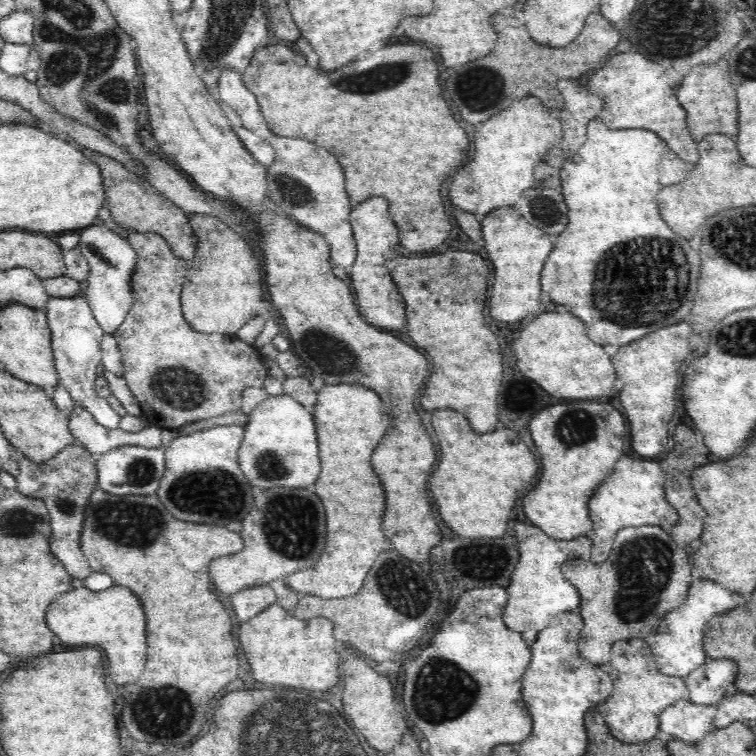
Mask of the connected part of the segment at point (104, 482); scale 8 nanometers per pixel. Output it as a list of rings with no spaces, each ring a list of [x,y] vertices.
[[[121,446],[102,453],[97,462],[98,488],[114,497],[150,496],[159,489],[166,470],[165,449],[143,446]]]

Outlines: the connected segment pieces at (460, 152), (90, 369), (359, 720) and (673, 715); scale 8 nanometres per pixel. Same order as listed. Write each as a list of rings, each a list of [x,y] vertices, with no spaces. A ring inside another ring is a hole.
[[[265,44],[260,50],[257,50],[250,61],[250,64],[243,70],[244,82],[248,83],[249,89],[256,95],[259,105],[261,106],[261,114],[263,121],[267,123],[268,128],[278,136],[286,136],[290,138],[304,138],[310,140],[318,146],[328,148],[334,156],[338,156],[338,160],[344,166],[344,174],[346,174],[346,188],[350,196],[350,202],[353,207],[358,203],[364,202],[366,198],[372,196],[386,196],[390,202],[390,214],[394,218],[394,222],[398,224],[399,243],[406,249],[406,252],[418,253],[426,252],[436,249],[449,237],[450,220],[446,216],[444,210],[444,202],[442,202],[442,182],[448,178],[448,174],[452,174],[456,170],[456,166],[462,166],[464,160],[468,158],[468,146],[470,140],[466,136],[466,132],[460,128],[460,124],[456,122],[450,106],[446,104],[446,100],[442,98],[442,88],[438,84],[438,62],[434,60],[434,54],[430,50],[426,50],[426,46],[418,46],[418,44],[408,44],[408,46],[386,46],[382,50],[376,52],[368,52],[364,54],[364,58],[350,62],[350,66],[342,66],[330,74],[322,74],[322,70],[318,68],[310,68],[306,64],[305,56],[298,56],[301,54],[296,52],[291,46],[286,47],[282,44],[268,45]]]
[[[85,292],[81,297],[52,297],[44,309],[51,330],[51,349],[60,385],[72,395],[74,401],[84,401],[98,424],[106,428],[117,428],[121,416],[111,407],[107,399],[95,396],[95,380],[98,376],[98,364],[102,360],[101,346],[105,330],[92,314]]]
[[[346,656],[341,665],[344,672],[344,712],[352,720],[352,726],[366,736],[368,744],[382,752],[392,752],[402,734],[406,732],[406,718],[396,710],[394,688],[386,676],[376,672],[376,668],[366,664],[358,656]]]
[[[678,700],[660,714],[660,730],[684,742],[700,742],[708,732],[716,731],[717,705],[706,706],[691,700]]]

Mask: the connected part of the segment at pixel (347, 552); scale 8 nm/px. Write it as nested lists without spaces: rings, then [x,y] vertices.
[[[348,382],[324,384],[312,411],[322,458],[322,474],[316,482],[316,494],[320,494],[326,508],[328,542],[314,568],[289,574],[286,581],[302,595],[349,597],[362,588],[376,556],[386,550],[386,536],[382,532],[386,494],[380,478],[372,470],[370,458],[391,425],[390,415],[383,400],[370,387]]]

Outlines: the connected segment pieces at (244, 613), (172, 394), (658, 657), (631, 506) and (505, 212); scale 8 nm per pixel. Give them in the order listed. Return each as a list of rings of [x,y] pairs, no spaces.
[[[269,584],[247,588],[231,595],[235,616],[240,623],[254,618],[267,606],[274,604],[276,599],[275,590]]]
[[[131,231],[128,242],[135,251],[137,262],[131,276],[131,310],[124,322],[112,332],[118,343],[124,365],[124,379],[152,426],[177,428],[190,422],[220,416],[242,406],[245,388],[263,387],[268,375],[259,348],[244,343],[236,333],[200,334],[184,320],[181,308],[187,261],[173,254],[170,244],[154,231]]]
[[[704,579],[692,581],[687,599],[677,609],[666,613],[658,626],[658,634],[650,640],[657,669],[662,671],[662,674],[686,677],[693,670],[701,668],[708,661],[703,643],[706,623],[720,612],[729,608],[734,610],[745,601],[746,598],[741,593],[721,587],[714,581]]]
[[[627,455],[622,456],[614,472],[596,487],[589,500],[590,518],[594,520],[592,538],[593,548],[589,558],[590,565],[608,560],[613,549],[613,542],[618,531],[638,526],[660,526],[670,533],[679,522],[678,511],[666,500],[665,472],[660,463],[653,459],[636,460]]]
[[[512,206],[500,207],[489,212],[481,220],[489,260],[494,276],[492,300],[490,300],[490,316],[500,322],[518,322],[528,314],[538,312],[540,308],[541,272],[544,270],[546,258],[556,244],[556,236],[546,234],[545,230],[530,224]]]

